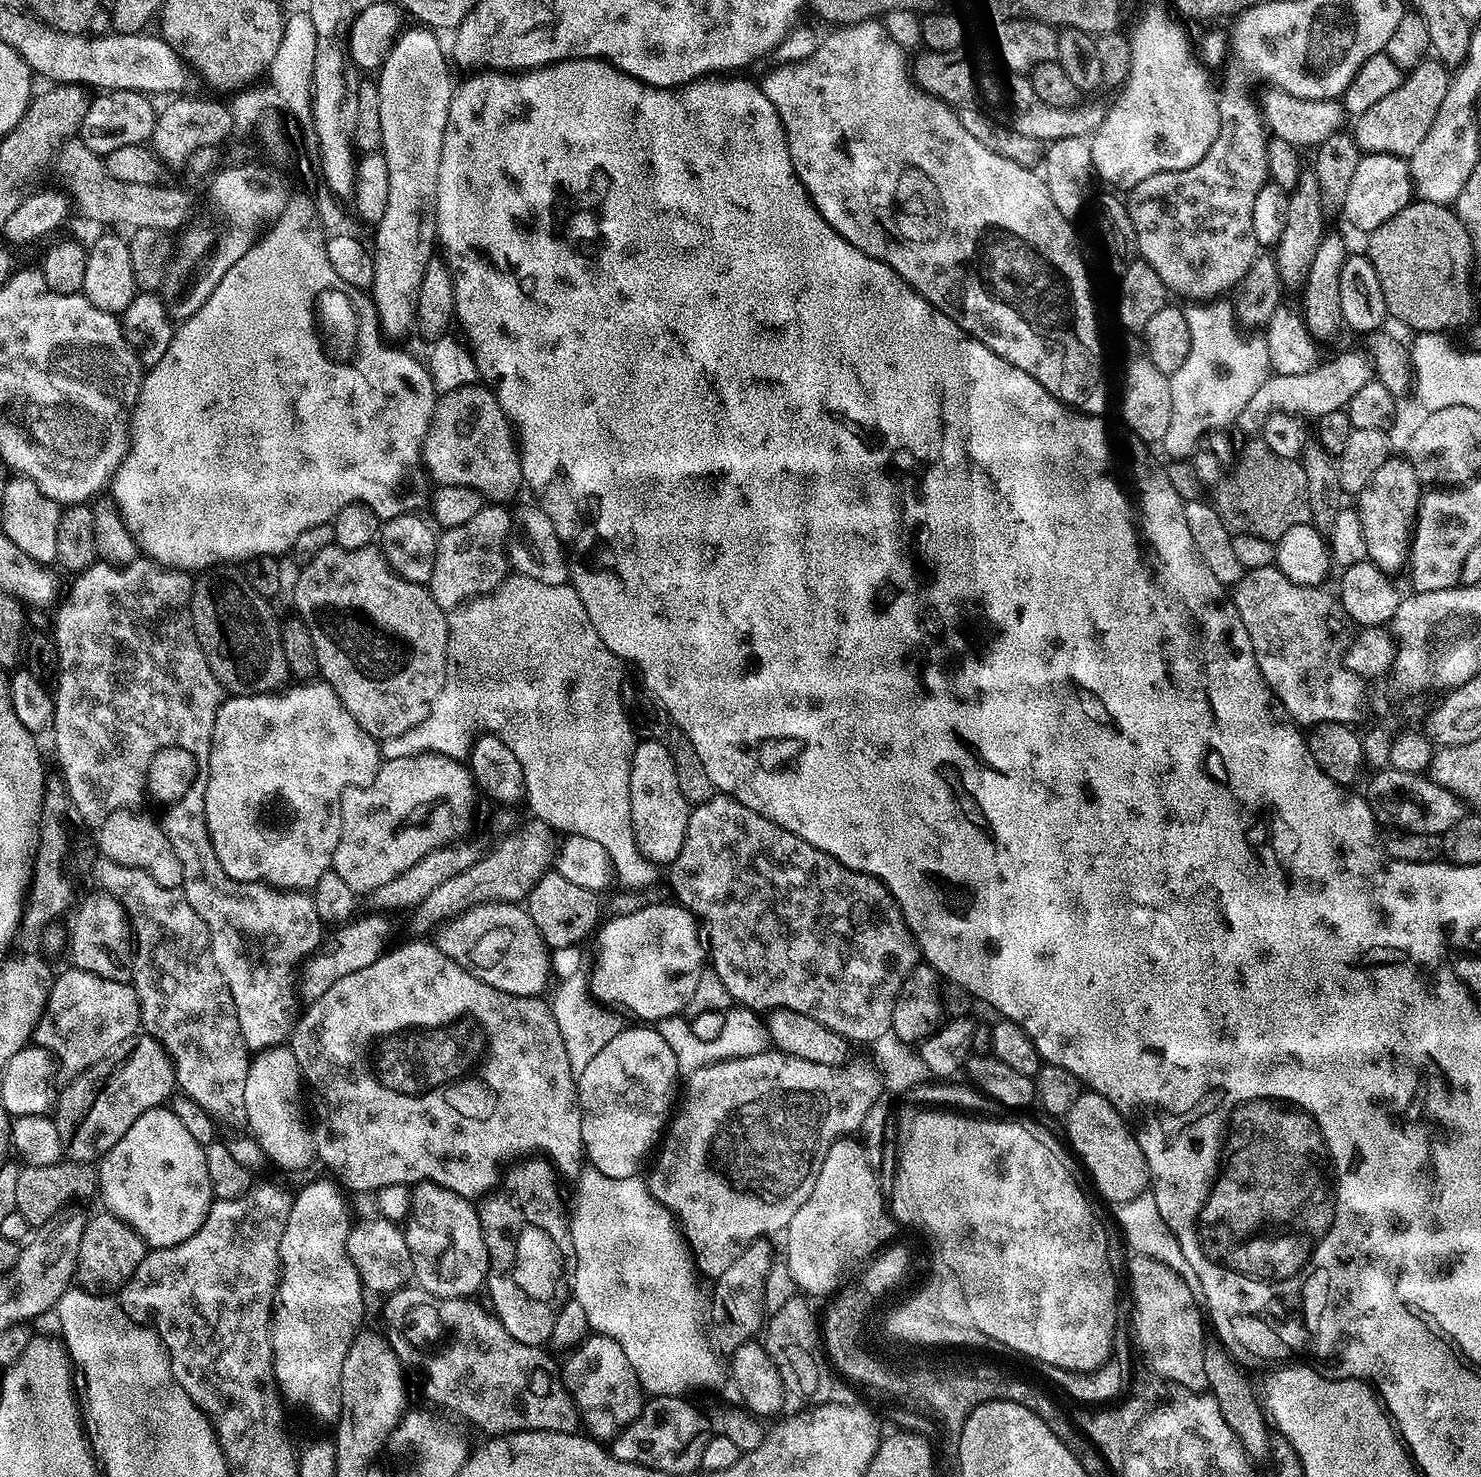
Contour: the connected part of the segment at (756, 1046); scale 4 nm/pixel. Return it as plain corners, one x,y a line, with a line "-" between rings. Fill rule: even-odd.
734,1006
724,1015
721,1033
711,1042
695,1038
691,1023
682,1016
672,1016
657,1023
657,1032
664,1038
668,1048
674,1052
675,1061
681,1075
687,1076
702,1066
716,1064
718,1061
735,1060
738,1057
753,1056
769,1049
767,1029
758,1022
757,1013
751,1008

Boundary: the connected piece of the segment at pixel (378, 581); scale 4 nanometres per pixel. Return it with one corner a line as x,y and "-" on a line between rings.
333,546
320,551
316,557
310,558
308,564
301,567
291,603
296,606
295,615
303,620
314,638
314,650
323,683
329,684
334,694
338,694
342,706
350,710
350,718
354,718
354,722
358,722
358,726
366,730
366,734
370,734
378,742
383,742
398,734
406,734
406,730
418,726
430,714
432,704
438,698
448,673
448,617
445,609
438,606
438,602
425,585
404,580
388,565
387,558
379,547
369,546
358,550
346,550

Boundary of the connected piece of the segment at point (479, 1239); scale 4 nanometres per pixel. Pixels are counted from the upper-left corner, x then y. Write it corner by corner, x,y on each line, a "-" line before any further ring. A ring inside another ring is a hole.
437,1184
415,1185
410,1192
410,1211
402,1228
406,1246
412,1259
412,1276
415,1283
438,1298
472,1298
476,1291
485,1287
488,1278
488,1251
480,1226
480,1217
473,1201
463,1200
458,1194

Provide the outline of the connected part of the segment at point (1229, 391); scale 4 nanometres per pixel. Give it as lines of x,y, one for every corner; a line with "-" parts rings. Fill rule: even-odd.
1217,298
1207,302
1192,302
1184,308
1186,323
1190,325
1190,354
1186,354
1186,362
1182,362
1182,366
1178,366
1178,370
1174,370
1174,374
1168,377
1172,414
1170,430
1166,430
1162,447
1169,452
1169,457
1191,457
1209,432
1227,429
1227,424
1235,425
1242,406
1246,406
1246,402
1254,398
1258,386
1268,381
1270,369
1263,335
1242,334
1242,329
1236,322
1236,309
1226,301
1227,299

